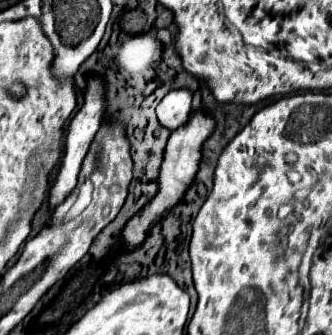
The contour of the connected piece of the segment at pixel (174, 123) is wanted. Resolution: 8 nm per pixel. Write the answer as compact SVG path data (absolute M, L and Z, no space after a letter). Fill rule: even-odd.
M178 88L170 90L162 98L162 102L156 108L156 114L162 126L166 126L168 130L176 130L180 124L188 120L190 110L192 110L192 92L186 88Z

